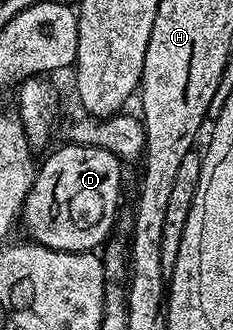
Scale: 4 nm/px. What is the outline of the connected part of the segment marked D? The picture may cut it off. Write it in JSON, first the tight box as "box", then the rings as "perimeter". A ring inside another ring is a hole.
{"box":[22,144,122,254],"perimeter":[[[64,144],[48,159],[39,163],[36,179],[24,201],[22,226],[28,229],[27,237],[39,246],[51,250],[65,250],[82,254],[103,247],[113,233],[120,206],[120,167],[122,162],[113,152],[100,147]]]}

